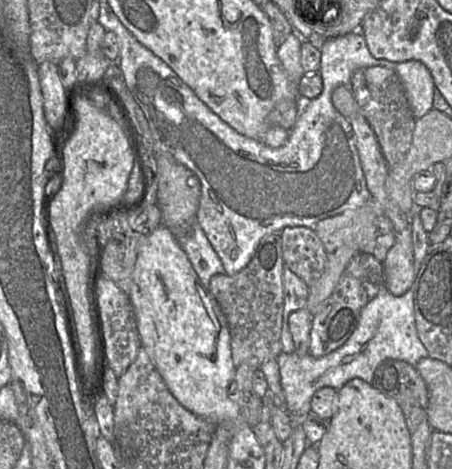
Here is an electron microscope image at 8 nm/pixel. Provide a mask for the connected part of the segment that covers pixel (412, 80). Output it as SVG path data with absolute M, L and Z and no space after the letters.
M417 60L399 62L394 71L403 85L413 116L421 118L433 108L436 86L430 71Z

